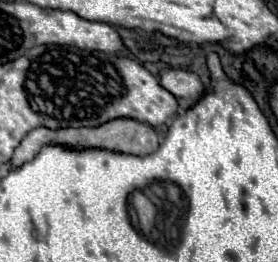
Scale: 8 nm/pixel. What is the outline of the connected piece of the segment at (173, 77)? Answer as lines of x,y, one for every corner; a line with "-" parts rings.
180,68
164,70
160,74
160,84
178,98
180,114
186,112
188,108
192,108
206,92
198,74
186,72
186,70
180,70

